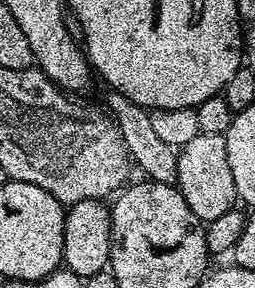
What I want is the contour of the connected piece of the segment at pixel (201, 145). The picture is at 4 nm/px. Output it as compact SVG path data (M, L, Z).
M205 132L193 136L189 144L178 147L177 153L177 189L185 196L185 204L193 208L200 222L206 224L217 220L224 212L236 209L235 185L233 172L229 168L226 134Z

